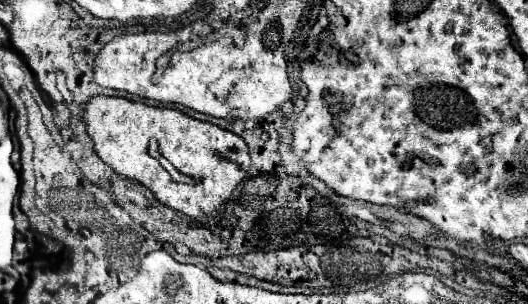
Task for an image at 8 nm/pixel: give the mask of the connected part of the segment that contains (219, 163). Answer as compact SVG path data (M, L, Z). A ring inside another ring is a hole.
M92 96L84 106L82 122L86 124L86 134L92 138L94 152L102 162L112 166L118 176L140 182L152 190L156 200L164 206L170 206L192 220L206 220L216 208L220 208L248 176L252 164L248 146L240 136L218 128L216 124L190 118L174 108L152 108L118 96ZM150 138L158 140L160 154L182 174L196 178L196 184L184 190L186 194L178 196L178 182L174 182L160 162L148 154Z

